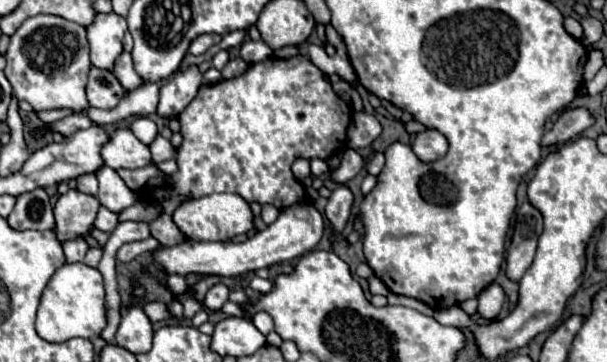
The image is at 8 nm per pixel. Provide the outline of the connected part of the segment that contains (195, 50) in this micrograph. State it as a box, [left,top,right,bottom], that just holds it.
[189,34,221,56]

